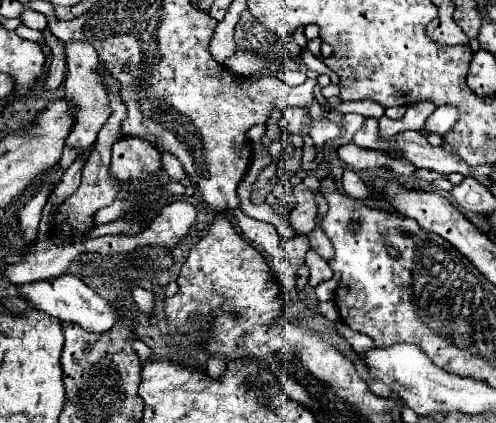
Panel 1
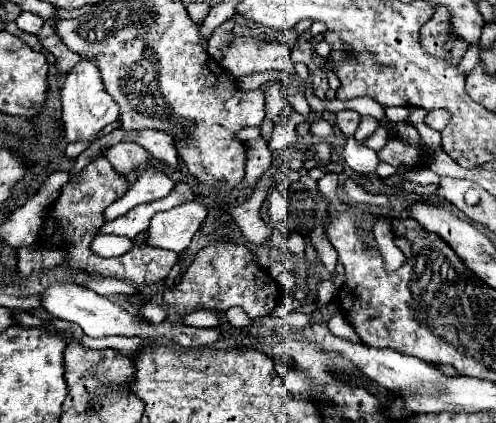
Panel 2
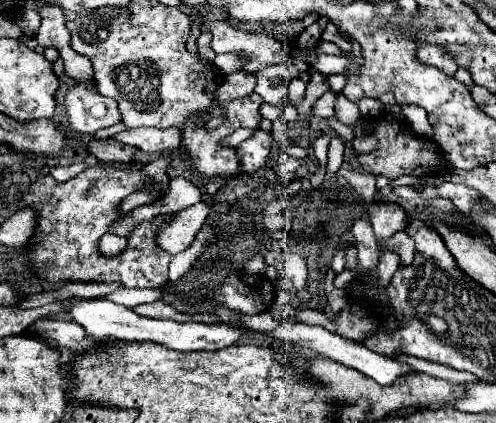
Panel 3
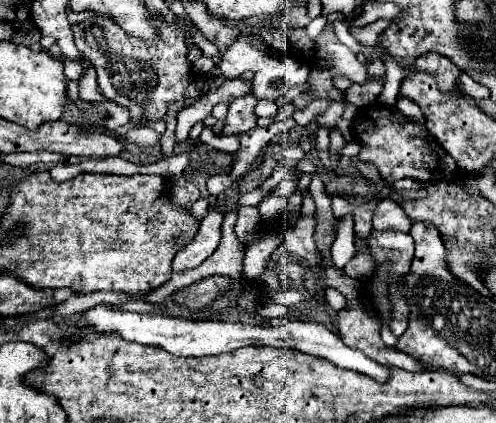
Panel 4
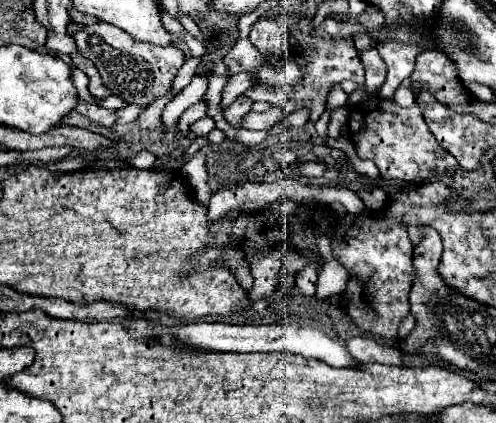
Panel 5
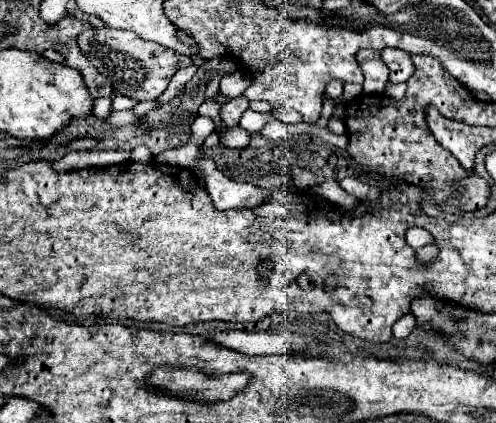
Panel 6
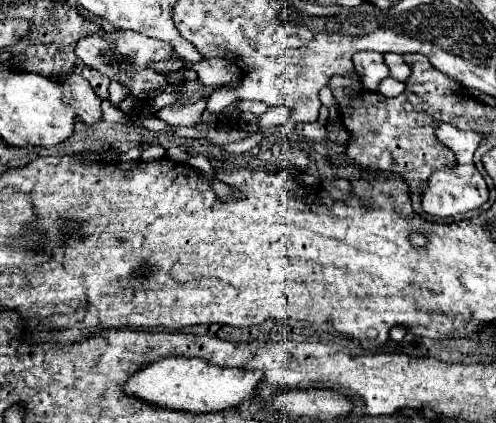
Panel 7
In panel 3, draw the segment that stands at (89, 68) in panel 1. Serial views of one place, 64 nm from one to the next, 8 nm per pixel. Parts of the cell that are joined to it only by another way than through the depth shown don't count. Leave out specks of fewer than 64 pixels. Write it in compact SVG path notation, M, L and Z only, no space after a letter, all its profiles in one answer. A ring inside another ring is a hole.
M76 80L76 86L66 92L66 110L70 130L76 134L94 134L100 128L122 122L116 100L108 100L96 92L96 86L86 86Z

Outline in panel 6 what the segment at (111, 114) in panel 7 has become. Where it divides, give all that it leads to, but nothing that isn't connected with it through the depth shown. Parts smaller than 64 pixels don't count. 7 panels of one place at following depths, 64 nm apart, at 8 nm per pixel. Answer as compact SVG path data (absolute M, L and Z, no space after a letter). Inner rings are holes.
M111 97L94 99L93 114L99 119L106 118L111 113Z

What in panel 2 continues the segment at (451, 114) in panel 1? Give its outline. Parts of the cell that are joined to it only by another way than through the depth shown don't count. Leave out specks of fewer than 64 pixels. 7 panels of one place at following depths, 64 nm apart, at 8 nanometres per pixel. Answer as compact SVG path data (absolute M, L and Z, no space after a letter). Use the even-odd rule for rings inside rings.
M432 110L426 116L426 124L432 126L434 130L442 130L448 124L448 112L440 112L440 110Z

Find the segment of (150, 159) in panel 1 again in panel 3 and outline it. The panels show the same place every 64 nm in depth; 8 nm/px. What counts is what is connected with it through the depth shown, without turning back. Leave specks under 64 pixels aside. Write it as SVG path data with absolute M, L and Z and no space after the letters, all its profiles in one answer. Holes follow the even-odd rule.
M104 138L104 140L88 140L86 152L94 154L98 160L106 160L106 162L130 162L134 158L136 148L126 146L126 144L122 146L120 142L112 140L112 138Z

